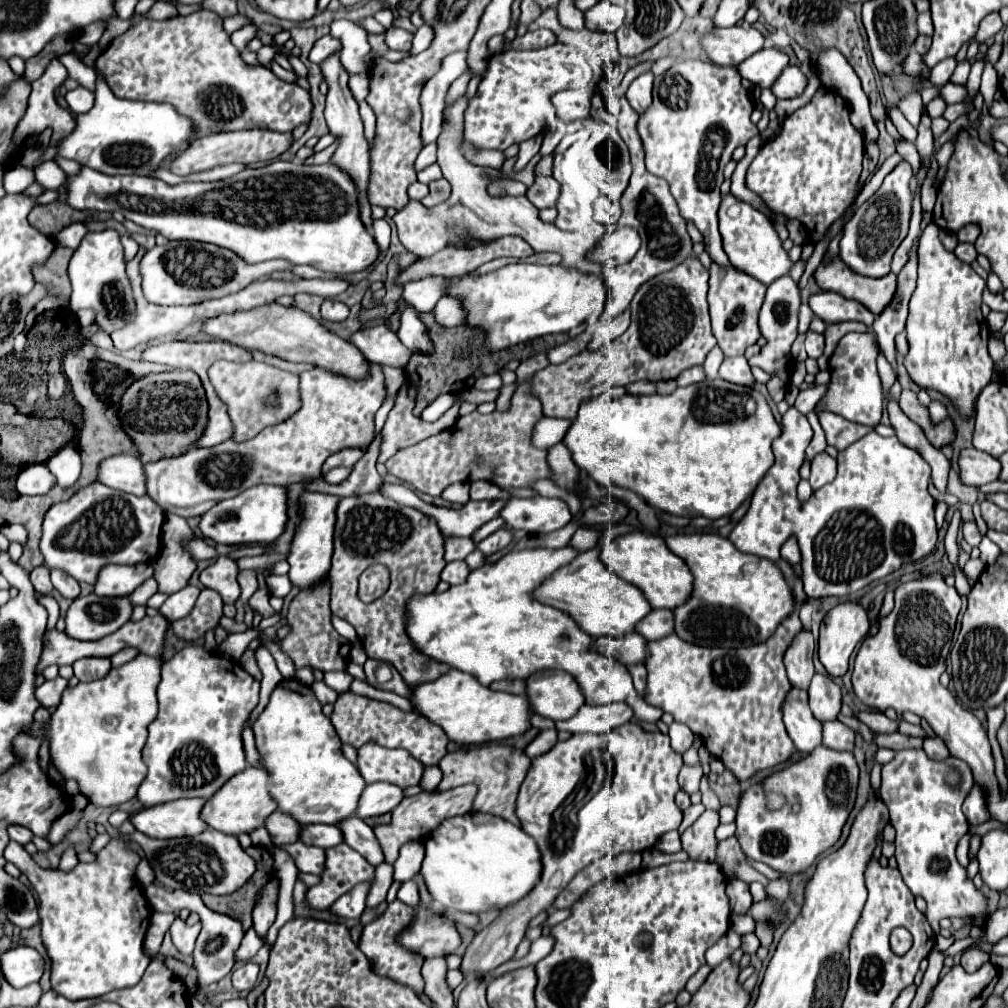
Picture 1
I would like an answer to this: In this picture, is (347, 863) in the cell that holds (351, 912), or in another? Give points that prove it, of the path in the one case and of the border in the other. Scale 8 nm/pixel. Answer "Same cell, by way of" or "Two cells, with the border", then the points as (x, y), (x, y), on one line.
Two cells, with the border (331, 908), (333, 903), (337, 902), (337, 899), (340, 899), (345, 893), (352, 891), (353, 887), (356, 887), (359, 883), (366, 880), (372, 882)

